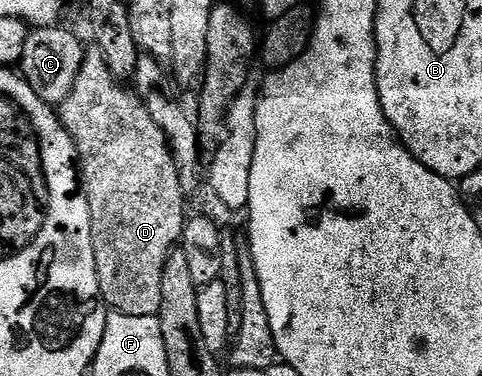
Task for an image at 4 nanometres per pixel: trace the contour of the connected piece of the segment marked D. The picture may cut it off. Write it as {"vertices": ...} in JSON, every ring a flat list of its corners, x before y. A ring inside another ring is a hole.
{"vertices":[[87,51,73,90,61,102,60,119,84,161,84,187,92,218,92,250,96,254,102,300,107,309,132,318,144,318,157,316,160,310,160,281,170,253,179,247,185,230,188,196,180,186,174,152,164,130,160,130,137,91,127,88,112,74,101,52]]}

